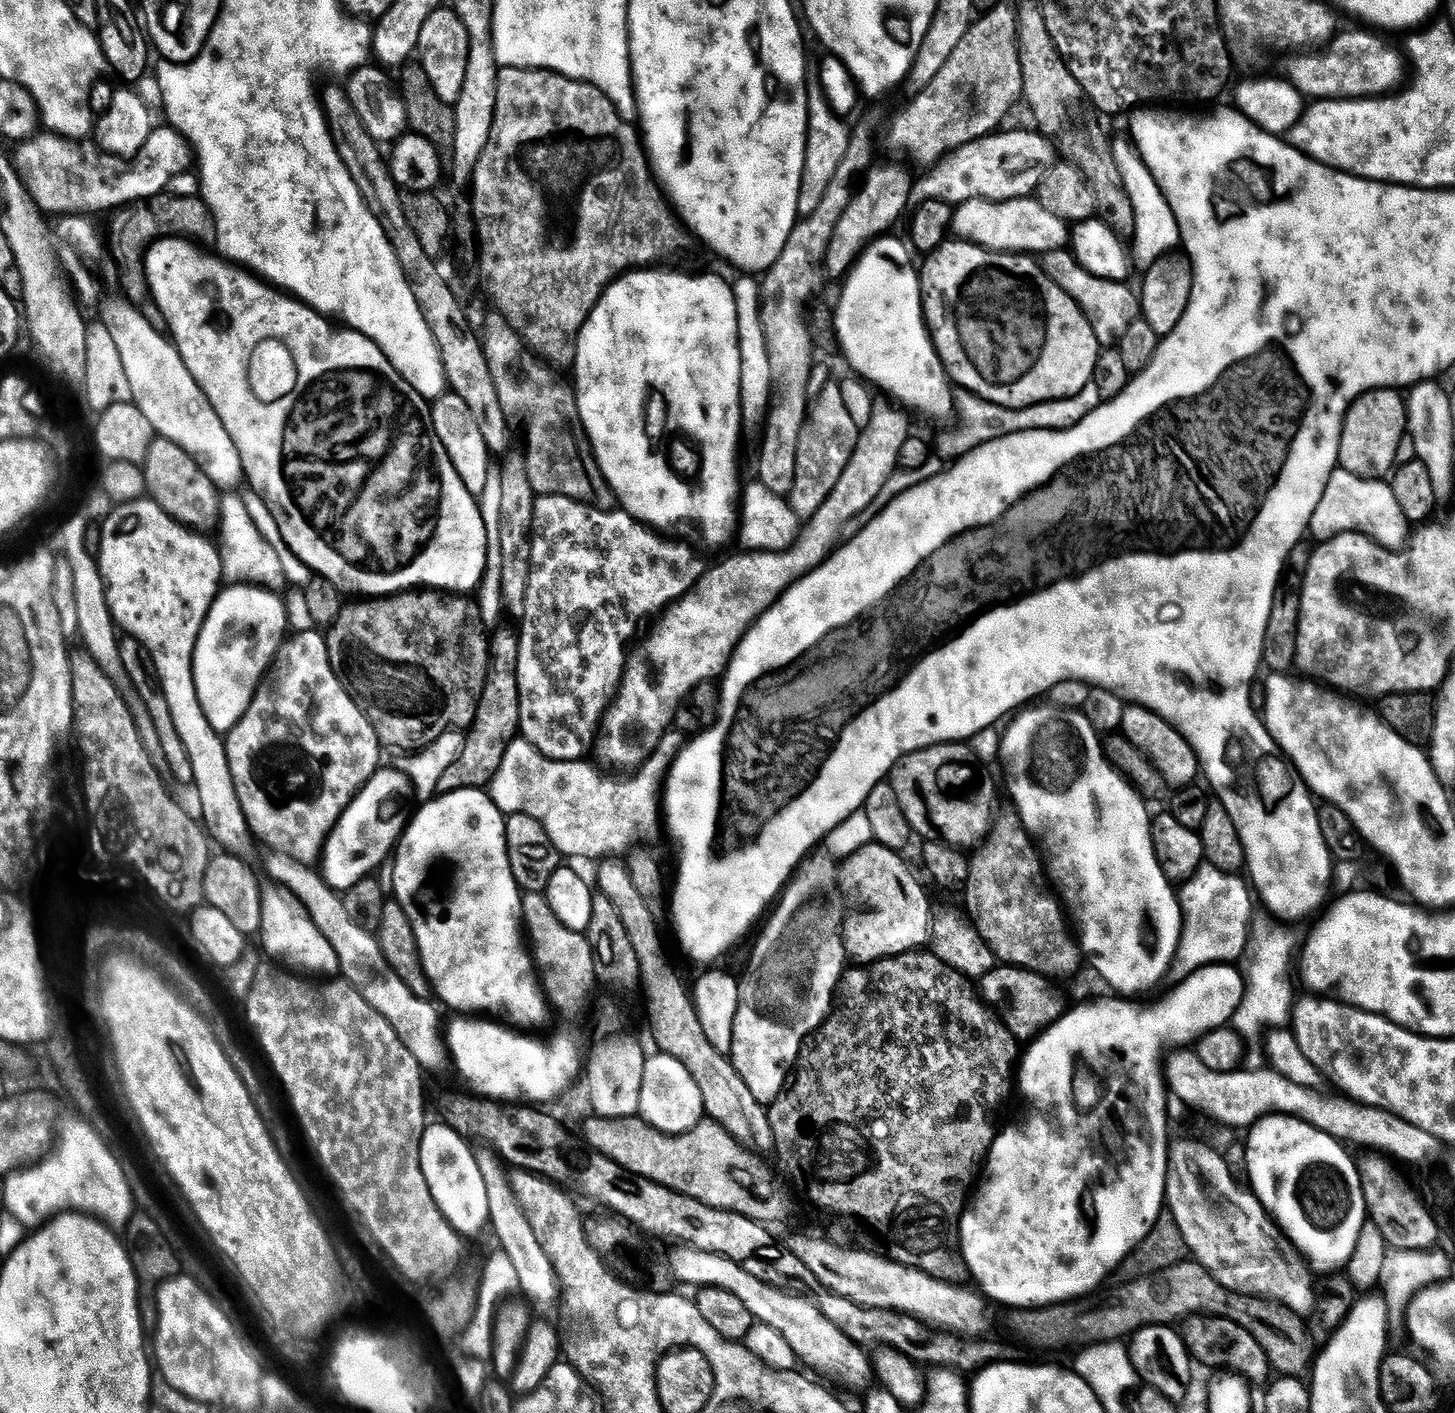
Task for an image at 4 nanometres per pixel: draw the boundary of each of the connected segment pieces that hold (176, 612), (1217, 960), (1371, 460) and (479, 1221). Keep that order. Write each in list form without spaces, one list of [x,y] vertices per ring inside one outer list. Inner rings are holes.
[[[141,498],[130,502],[129,504],[121,504],[113,507],[111,511],[107,513],[106,519],[108,521],[104,524],[104,537],[100,540],[100,552],[98,551],[98,563],[104,573],[104,582],[108,586],[108,605],[112,607],[112,618],[116,621],[117,625],[121,629],[124,628],[129,632],[129,637],[135,638],[147,651],[150,653],[151,663],[154,665],[155,675],[158,677],[158,684],[161,688],[164,687],[164,696],[168,699],[168,712],[172,715],[172,724],[176,727],[176,732],[180,735],[180,740],[184,743],[184,748],[188,751],[188,760],[192,763],[192,776],[196,779],[196,788],[200,791],[200,804],[204,807],[204,812],[208,815],[208,828],[212,831],[212,836],[221,844],[221,849],[224,850],[240,850],[243,844],[248,844],[251,840],[254,840],[254,833],[251,828],[248,827],[248,819],[244,817],[244,811],[240,805],[240,799],[236,793],[236,787],[234,786],[234,778],[230,774],[230,766],[228,765],[228,755],[224,749],[225,741],[222,739],[221,733],[216,732],[211,726],[210,722],[206,718],[206,714],[202,710],[202,706],[198,702],[198,690],[196,689],[196,683],[194,682],[194,670],[192,669],[192,663],[194,662],[194,654],[196,653],[196,643],[200,637],[200,631],[202,626],[206,622],[208,617],[208,611],[212,608],[212,603],[216,600],[218,593],[222,588],[223,577],[223,559],[221,549],[217,549],[212,552],[212,548],[208,548],[208,542],[206,544],[200,544],[200,540],[192,540],[192,535],[184,536],[180,529],[184,527],[184,524],[177,522],[168,517],[164,520],[164,517],[168,513],[151,498]],[[140,524],[148,524],[148,532],[152,532],[152,536],[148,536],[148,540],[144,540],[144,532],[140,532]],[[156,528],[168,528],[168,532],[164,532],[164,536],[168,536],[168,540],[164,540],[164,536],[160,536],[160,532],[156,532]]]
[[[1201,866],[1196,873],[1202,876],[1202,880],[1210,878],[1216,886],[1216,904],[1180,904],[1184,912],[1184,932],[1180,935],[1176,959],[1170,969],[1171,975],[1176,975],[1175,979],[1180,982],[1199,968],[1209,968],[1211,964],[1232,964],[1239,956],[1241,959],[1245,955],[1249,933],[1254,925],[1254,896],[1243,879],[1239,882],[1232,882],[1232,877],[1224,880],[1222,874],[1212,874],[1211,866]]]
[[[1376,388],[1359,396],[1350,406],[1344,422],[1339,467],[1365,478],[1387,477],[1397,467],[1398,446],[1408,431],[1407,418],[1408,406],[1403,395],[1393,395],[1387,388]],[[1391,400],[1392,409],[1388,409]]]
[[[443,1122],[429,1123],[422,1138],[422,1174],[432,1180],[430,1194],[438,1202],[438,1210],[451,1222],[461,1237],[476,1236],[489,1227],[490,1204],[487,1202],[486,1182],[479,1170],[480,1160],[472,1153],[473,1145]]]

